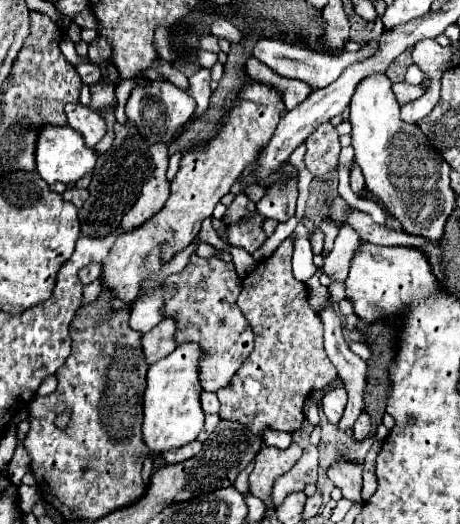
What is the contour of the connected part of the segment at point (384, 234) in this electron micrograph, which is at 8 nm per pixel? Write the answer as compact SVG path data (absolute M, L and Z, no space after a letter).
M361 210L347 212L345 224L349 224L359 234L361 240L371 242L371 244L381 244L381 246L419 246L419 248L423 248L429 254L429 264L433 266L433 274L437 278L441 278L441 266L437 266L441 250L437 250L437 244L425 242L425 238L411 236L407 232L395 232L395 230L389 230L387 226L379 226L379 224L375 224L371 220L369 214L365 214Z

